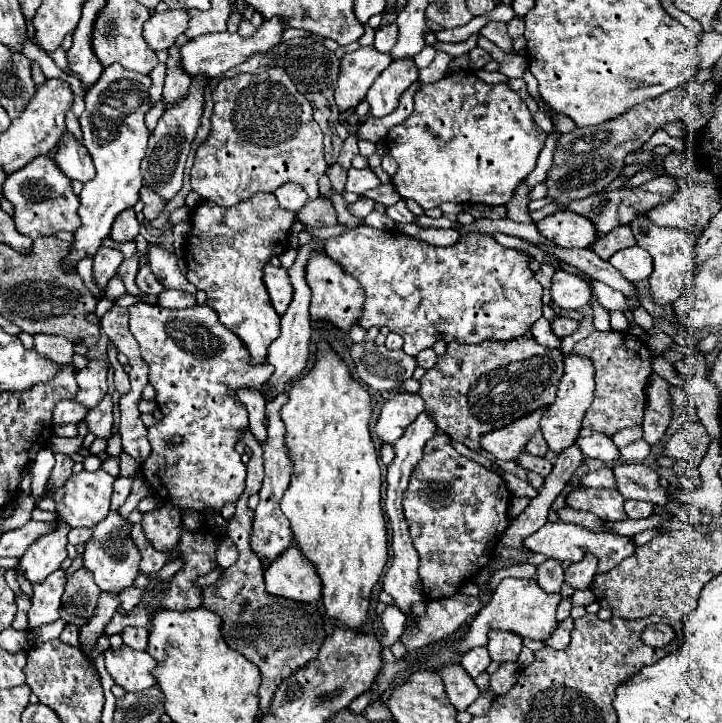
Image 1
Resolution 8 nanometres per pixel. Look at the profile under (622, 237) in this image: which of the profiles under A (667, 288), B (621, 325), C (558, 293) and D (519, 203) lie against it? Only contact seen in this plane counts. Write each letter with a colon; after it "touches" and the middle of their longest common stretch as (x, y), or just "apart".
A: touches (632, 234)
B: apart
C: apart
D: apart

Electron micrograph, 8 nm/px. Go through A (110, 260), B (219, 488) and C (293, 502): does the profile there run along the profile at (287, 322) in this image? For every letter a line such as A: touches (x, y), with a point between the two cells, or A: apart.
A: apart
B: touches (273, 371)
C: touches (293, 380)

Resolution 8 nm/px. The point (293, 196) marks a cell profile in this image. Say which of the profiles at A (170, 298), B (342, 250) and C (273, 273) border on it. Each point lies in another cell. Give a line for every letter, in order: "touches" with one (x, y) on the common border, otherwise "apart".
A: apart
B: apart
C: apart

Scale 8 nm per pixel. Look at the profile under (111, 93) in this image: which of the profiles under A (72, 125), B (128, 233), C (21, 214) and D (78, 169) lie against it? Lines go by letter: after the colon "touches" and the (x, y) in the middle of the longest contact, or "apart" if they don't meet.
A: touches (80, 130)
B: touches (116, 217)
C: touches (78, 214)
D: touches (92, 162)

